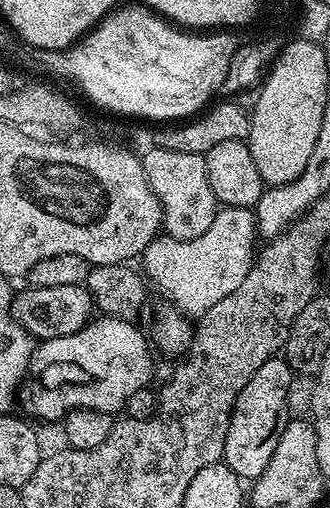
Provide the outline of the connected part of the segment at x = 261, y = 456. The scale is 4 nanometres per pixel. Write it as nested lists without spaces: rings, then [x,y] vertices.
[[[276,355],[257,367],[253,379],[249,379],[249,383],[241,387],[241,395],[237,395],[237,403],[231,412],[229,435],[225,435],[222,464],[228,465],[241,479],[259,477],[261,471],[269,467],[273,451],[277,451],[277,442],[281,440],[289,420],[287,396],[291,393],[291,377],[291,366],[282,356]]]

